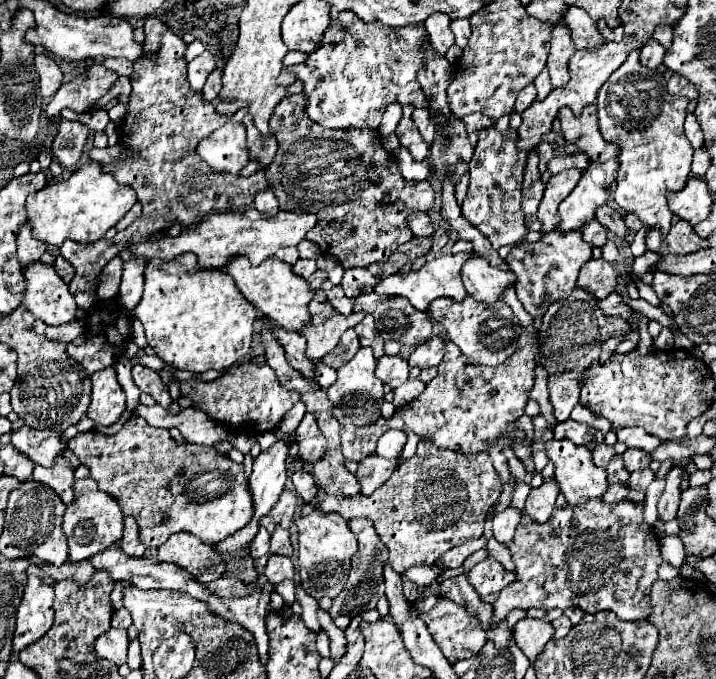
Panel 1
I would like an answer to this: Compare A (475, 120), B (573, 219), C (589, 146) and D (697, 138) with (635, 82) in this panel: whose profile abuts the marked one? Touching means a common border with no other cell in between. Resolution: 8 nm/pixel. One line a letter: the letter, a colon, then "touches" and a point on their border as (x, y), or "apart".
A: apart
B: touches (616, 173)
C: touches (601, 133)
D: touches (685, 133)

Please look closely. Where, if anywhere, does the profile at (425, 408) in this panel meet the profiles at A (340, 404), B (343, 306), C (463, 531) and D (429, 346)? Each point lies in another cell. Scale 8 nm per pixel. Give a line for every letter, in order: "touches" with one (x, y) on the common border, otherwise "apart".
A: touches (361, 425)
B: apart
C: touches (451, 449)
D: touches (443, 351)

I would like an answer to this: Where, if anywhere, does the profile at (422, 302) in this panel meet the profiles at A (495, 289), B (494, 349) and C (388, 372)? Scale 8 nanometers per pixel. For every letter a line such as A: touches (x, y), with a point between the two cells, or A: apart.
A: touches (460, 274)
B: touches (445, 296)
C: apart

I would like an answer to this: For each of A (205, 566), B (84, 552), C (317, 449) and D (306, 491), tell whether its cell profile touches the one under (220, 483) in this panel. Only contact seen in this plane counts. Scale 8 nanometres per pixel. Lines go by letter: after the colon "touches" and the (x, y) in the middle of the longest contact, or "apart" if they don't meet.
A: touches (185, 532)
B: touches (109, 494)
C: apart
D: apart

